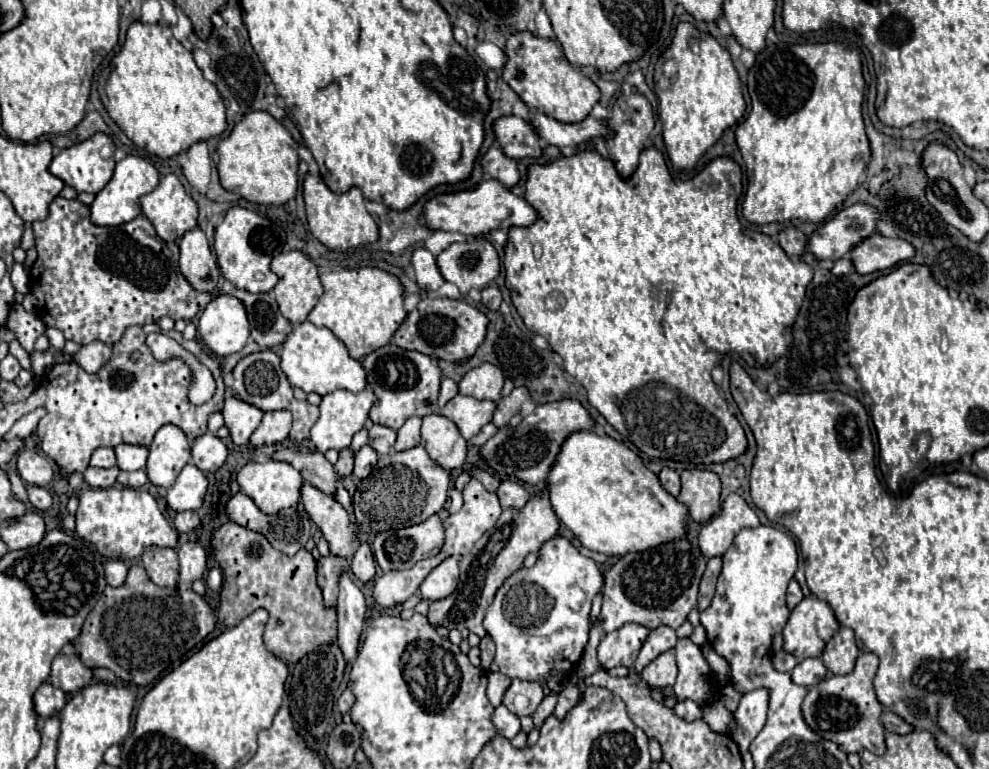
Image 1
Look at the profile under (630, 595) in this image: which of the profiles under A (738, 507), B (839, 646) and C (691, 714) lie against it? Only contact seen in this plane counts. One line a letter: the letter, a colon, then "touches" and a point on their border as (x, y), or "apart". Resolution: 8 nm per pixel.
A: touches (702, 553)
B: apart
C: apart

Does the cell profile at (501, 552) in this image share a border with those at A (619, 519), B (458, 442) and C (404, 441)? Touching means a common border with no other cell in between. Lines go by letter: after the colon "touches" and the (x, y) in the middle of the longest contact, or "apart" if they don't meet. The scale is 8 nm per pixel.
A: touches (551, 506)
B: apart
C: apart

